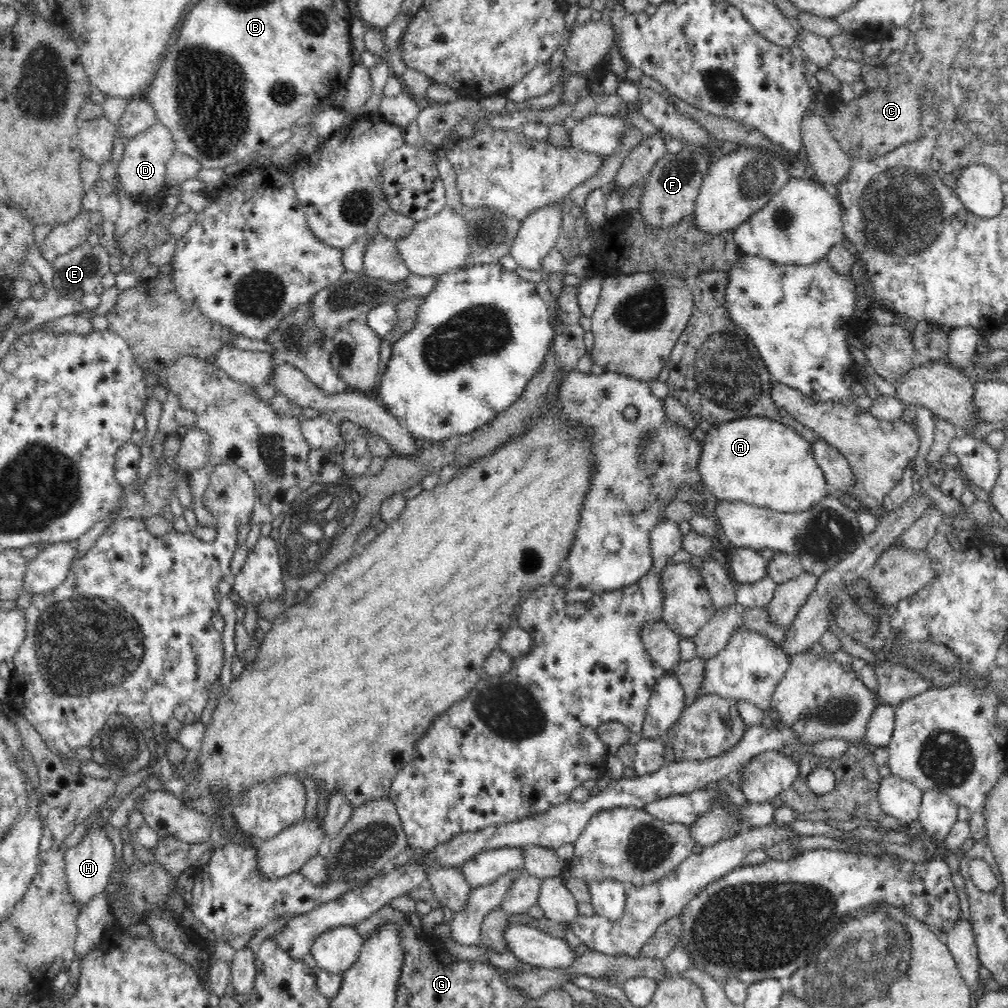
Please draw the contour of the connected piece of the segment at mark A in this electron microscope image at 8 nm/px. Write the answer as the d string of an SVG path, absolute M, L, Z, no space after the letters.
M757 414L707 427L698 470L705 488L719 501L793 513L828 496L827 480L814 458L812 443L792 426Z

